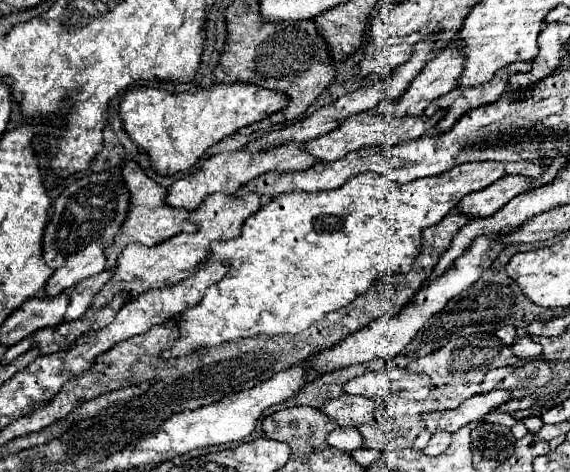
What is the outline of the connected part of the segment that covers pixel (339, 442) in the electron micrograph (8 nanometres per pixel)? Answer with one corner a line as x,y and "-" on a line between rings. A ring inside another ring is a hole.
335,428
329,436
327,436
327,442
339,450
345,450
345,452
353,452
357,448
361,448
361,434
357,428

